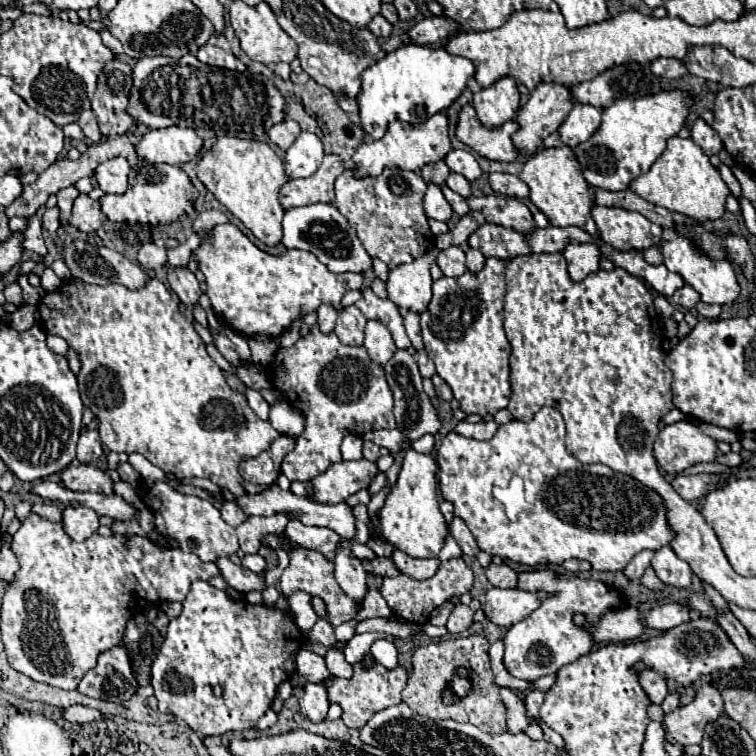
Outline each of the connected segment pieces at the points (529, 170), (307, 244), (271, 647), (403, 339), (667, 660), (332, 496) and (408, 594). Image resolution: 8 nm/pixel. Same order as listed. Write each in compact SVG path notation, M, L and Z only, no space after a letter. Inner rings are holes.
M552 147L552 149L536 151L524 163L520 179L530 187L530 201L548 217L550 225L562 227L562 229L580 227L582 231L598 239L596 223L590 217L594 195L590 193L590 185L584 181L570 147Z
M314 203L308 207L292 207L284 213L284 239L282 243L288 249L304 249L318 257L320 263L324 263L332 273L364 273L372 269L372 259L362 247L362 241L358 239L354 227L350 227L348 219L334 207L332 203Z
M194 581L182 613L170 621L166 639L152 663L158 707L162 713L186 721L204 737L254 729L256 721L272 707L278 685L294 675L294 655L302 645L304 635L288 611L230 599L226 591L206 581ZM214 685L224 689L222 697L214 695Z
M364 287L362 289L362 299L358 299L354 305L366 315L366 319L382 321L390 329L398 349L410 349L410 339L404 331L402 315L390 299L380 299L378 295L374 295L374 291L370 287Z
M694 617L688 623L682 623L670 631L666 631L660 637L652 637L648 641L638 641L632 643L640 653L640 661L658 671L666 679L674 679L676 683L688 687L692 681L696 681L700 675L706 673L718 673L724 669L732 667L742 667L742 655L740 651L732 645L728 635L718 627L718 623L702 617Z
M364 457L358 461L334 463L326 473L310 479L314 491L312 499L320 503L342 503L356 491L368 489L378 473L378 465Z
M462 557L442 561L436 575L428 579L412 579L408 575L398 575L398 577L384 577L380 585L380 593L386 599L388 607L392 609L392 615L408 621L408 623L426 623L430 619L430 613L440 607L444 601L448 601L452 595L462 595L472 589L472 569L464 563Z

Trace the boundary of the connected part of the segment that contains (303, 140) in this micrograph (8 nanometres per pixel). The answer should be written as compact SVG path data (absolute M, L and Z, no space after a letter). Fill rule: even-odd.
M300 133L300 137L294 141L294 145L286 151L286 173L296 177L310 177L318 169L318 163L326 157L322 141L314 133Z

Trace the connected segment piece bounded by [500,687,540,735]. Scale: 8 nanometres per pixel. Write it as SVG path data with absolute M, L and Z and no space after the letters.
M502 687L500 689L500 695L502 695L502 701L506 705L506 725L508 725L508 733L516 735L516 733L522 733L526 731L526 727L530 723L540 723L540 719L528 719L526 717L526 711L524 711L524 703L518 695L514 695L508 687Z

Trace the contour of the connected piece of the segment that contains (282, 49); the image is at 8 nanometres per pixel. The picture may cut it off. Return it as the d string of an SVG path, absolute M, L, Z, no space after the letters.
M234 1L230 5L230 23L236 31L236 37L240 39L240 47L246 51L246 55L252 61L260 61L266 65L276 65L276 63L290 63L292 59L296 59L298 55L298 43L278 25L276 15L272 13L268 3L258 3L254 7L242 3L242 1Z

